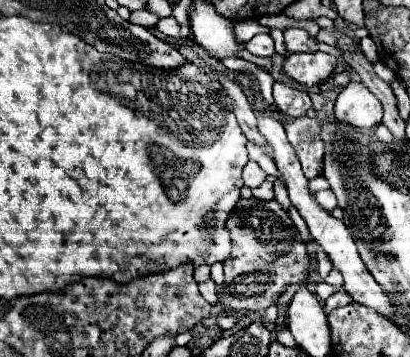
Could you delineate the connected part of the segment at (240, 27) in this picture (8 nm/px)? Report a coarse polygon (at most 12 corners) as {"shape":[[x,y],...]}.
{"shape":[[254,19],[234,25],[234,35],[246,43],[254,33],[268,33],[268,27],[260,27]]}

